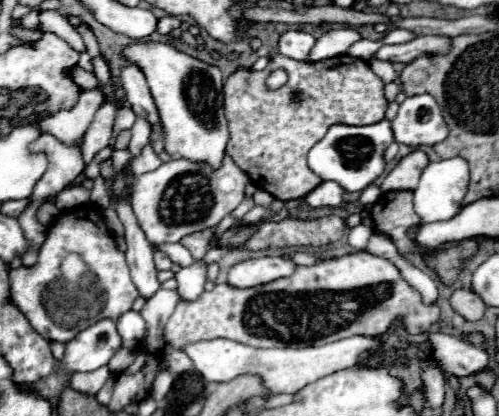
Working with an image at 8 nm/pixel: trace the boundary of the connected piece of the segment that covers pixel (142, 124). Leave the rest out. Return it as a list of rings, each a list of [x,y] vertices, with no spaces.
[[[138,116],[136,122],[134,122],[134,126],[132,126],[132,140],[128,144],[130,156],[132,158],[138,156],[138,152],[142,152],[142,148],[150,142],[150,138],[152,138],[152,124],[146,118]]]

